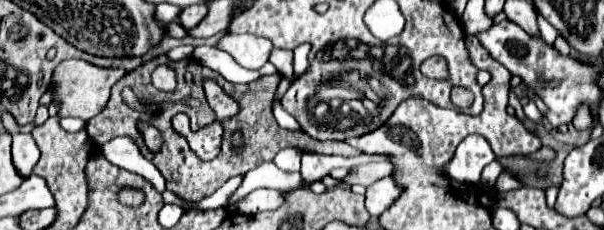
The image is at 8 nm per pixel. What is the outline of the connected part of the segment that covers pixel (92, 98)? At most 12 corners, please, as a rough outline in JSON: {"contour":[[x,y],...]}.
{"contour":[[62,61],[52,77],[60,117],[98,115],[122,67]]}

